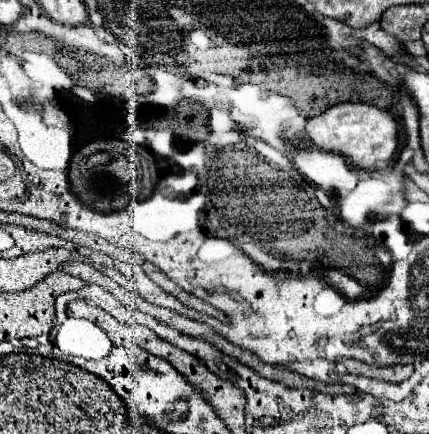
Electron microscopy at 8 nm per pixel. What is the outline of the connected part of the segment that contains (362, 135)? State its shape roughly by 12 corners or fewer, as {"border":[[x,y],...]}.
{"border":[[339,103],[309,119],[307,135],[357,169],[397,151],[395,117]]}

